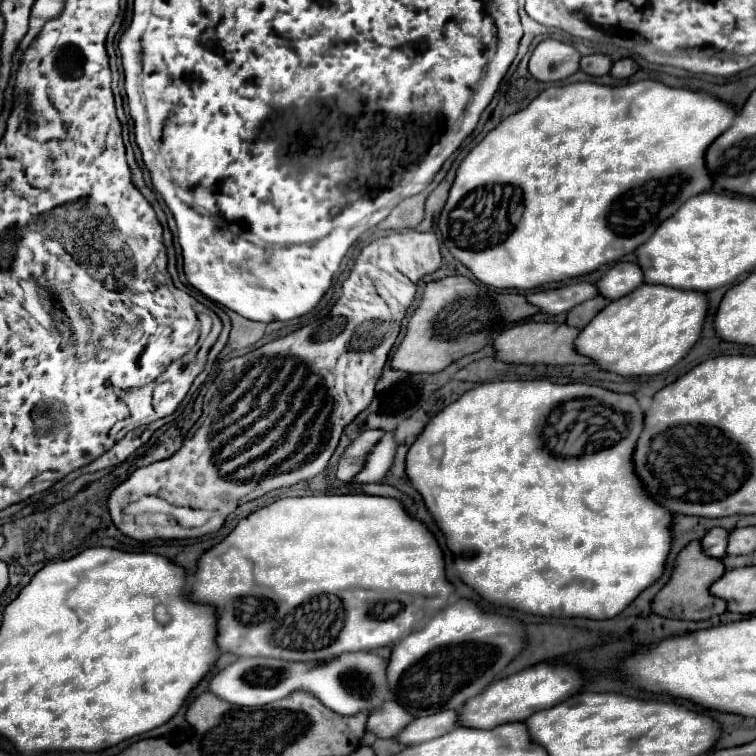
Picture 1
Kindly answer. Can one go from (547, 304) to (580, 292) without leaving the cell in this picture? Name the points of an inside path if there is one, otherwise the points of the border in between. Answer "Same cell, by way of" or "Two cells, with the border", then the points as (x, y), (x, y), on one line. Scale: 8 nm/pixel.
Same cell, by way of (550, 307)

